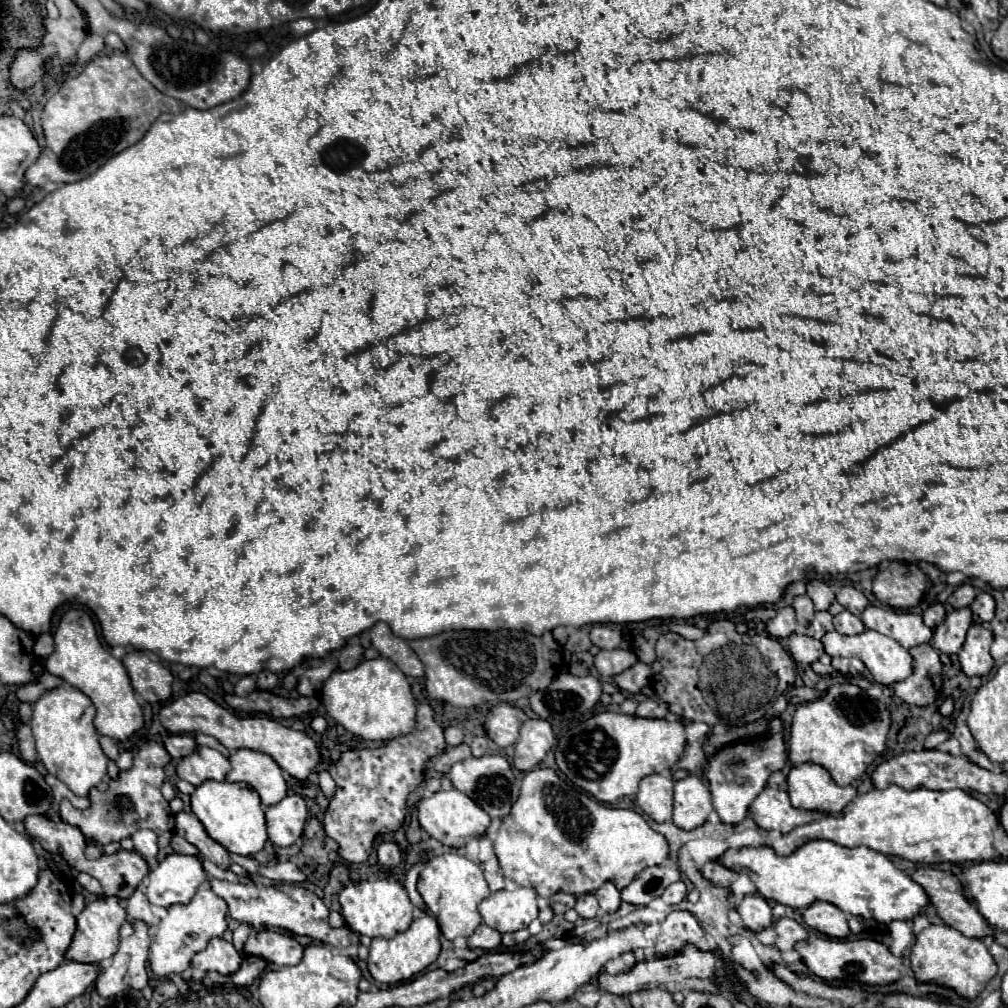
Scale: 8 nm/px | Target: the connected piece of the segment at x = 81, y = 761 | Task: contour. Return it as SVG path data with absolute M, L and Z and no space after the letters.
M59 686L45 692L33 706L31 730L37 742L37 754L49 774L65 782L77 796L87 798L89 790L95 788L107 776L109 758L99 746L99 736L93 726L95 706L93 702L73 686Z

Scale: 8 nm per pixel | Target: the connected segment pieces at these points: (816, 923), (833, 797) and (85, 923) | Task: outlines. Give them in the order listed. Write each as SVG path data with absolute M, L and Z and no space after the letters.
M815 902L803 910L803 920L809 928L819 930L829 938L847 938L851 934L845 914L829 902Z
M801 764L791 768L787 784L791 804L799 810L839 814L857 796L853 786L837 786L829 772L817 764Z
M117 898L93 900L77 916L77 930L75 930L71 946L65 952L65 958L73 960L73 962L83 962L83 964L99 964L99 962L111 958L117 952L117 946L119 946L119 928L121 928L121 924L125 920L127 920L127 912L119 904Z

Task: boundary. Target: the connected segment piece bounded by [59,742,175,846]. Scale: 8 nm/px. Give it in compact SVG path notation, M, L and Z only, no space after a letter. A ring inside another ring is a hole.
M145 742L133 756L133 768L127 772L121 772L117 778L117 796L103 792L97 800L91 800L91 806L87 810L77 810L71 806L69 800L61 802L61 820L69 822L71 826L77 826L87 840L97 842L101 846L113 842L113 840L123 840L129 838L135 830L139 828L149 828L155 830L159 836L159 844L167 846L173 830L175 830L175 816L171 814L169 802L163 798L161 787L165 782L165 766L169 764L171 756L167 754L164 746L157 742ZM117 806L125 806L119 810Z

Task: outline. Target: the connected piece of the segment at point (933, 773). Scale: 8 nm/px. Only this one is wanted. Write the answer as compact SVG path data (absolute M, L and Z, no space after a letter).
M919 750L903 752L901 756L883 761L872 773L872 781L877 788L887 788L891 782L903 790L953 790L953 788L971 788L981 794L997 794L997 772L983 770L969 762L965 756L951 756L939 750Z

